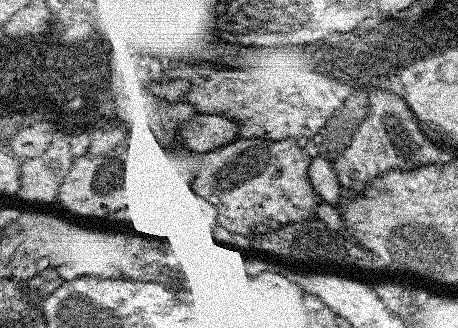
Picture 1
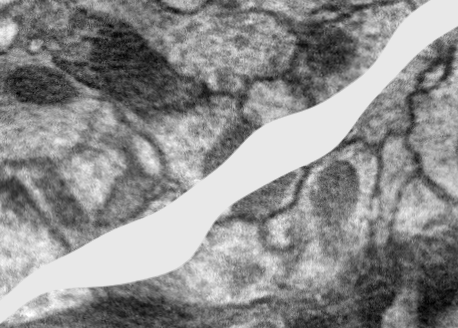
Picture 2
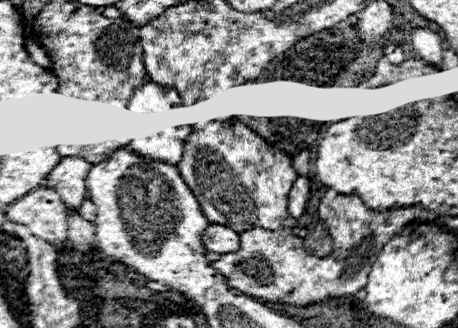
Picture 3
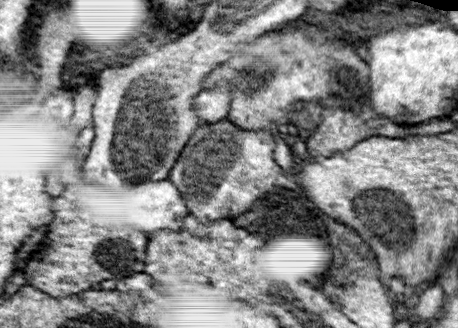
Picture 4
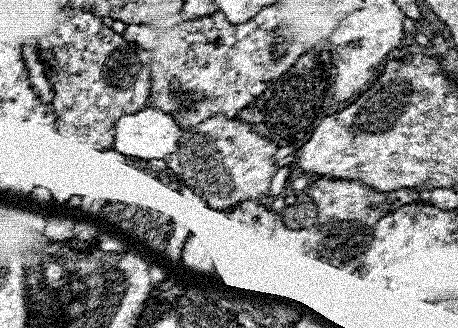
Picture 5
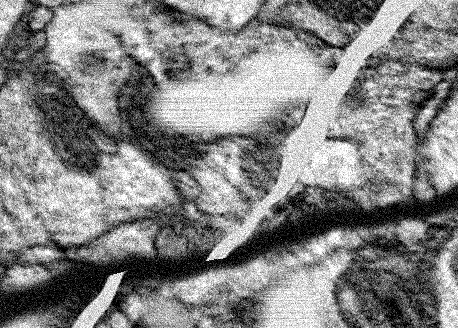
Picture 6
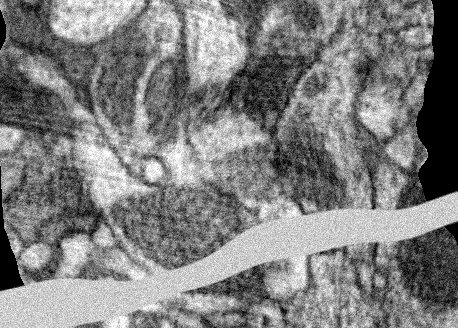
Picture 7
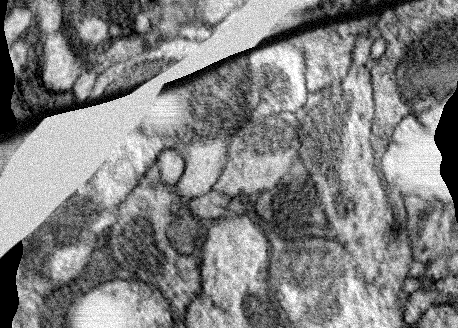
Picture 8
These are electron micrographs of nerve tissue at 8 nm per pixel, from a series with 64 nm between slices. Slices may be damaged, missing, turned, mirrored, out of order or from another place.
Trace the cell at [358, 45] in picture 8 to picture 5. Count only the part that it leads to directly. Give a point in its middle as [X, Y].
[146, 35]

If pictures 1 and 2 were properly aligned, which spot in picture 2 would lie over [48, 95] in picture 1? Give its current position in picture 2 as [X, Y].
[407, 258]

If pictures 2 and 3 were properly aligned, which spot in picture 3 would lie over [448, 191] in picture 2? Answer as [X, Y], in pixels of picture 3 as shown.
[7, 200]

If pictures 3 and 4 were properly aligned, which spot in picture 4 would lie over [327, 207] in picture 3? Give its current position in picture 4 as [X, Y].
[315, 149]

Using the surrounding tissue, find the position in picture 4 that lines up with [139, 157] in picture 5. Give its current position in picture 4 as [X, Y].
[140, 182]

